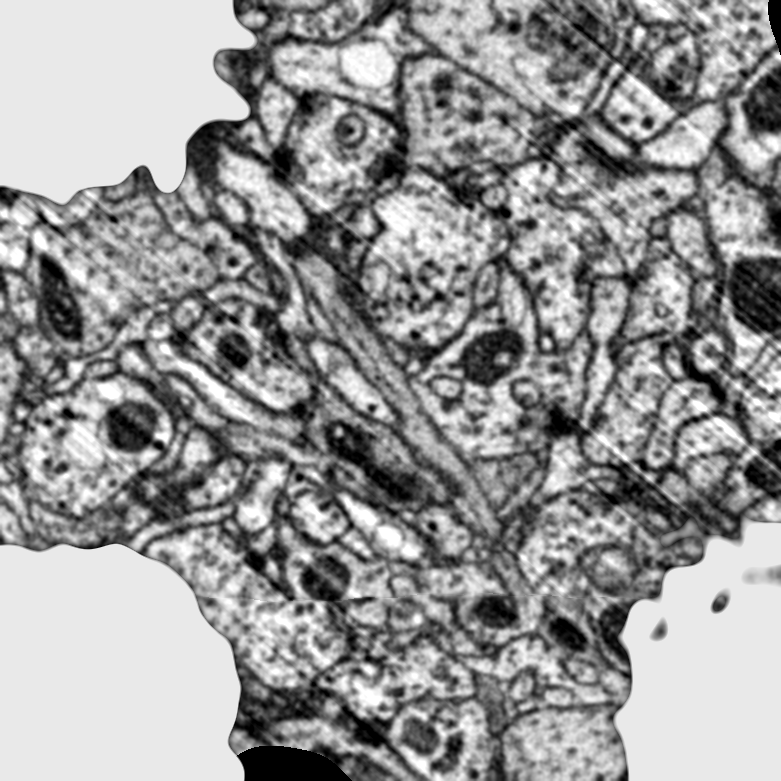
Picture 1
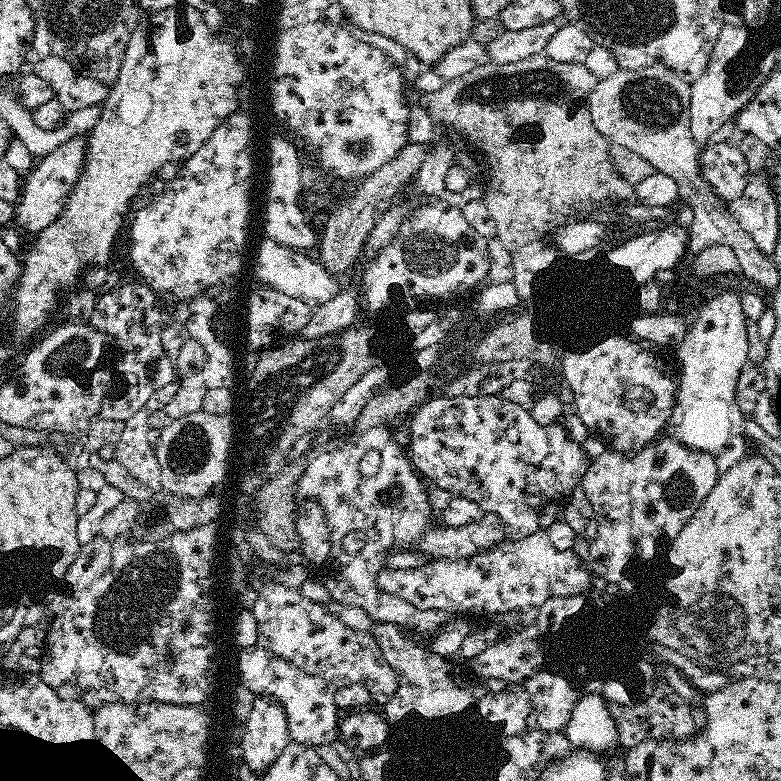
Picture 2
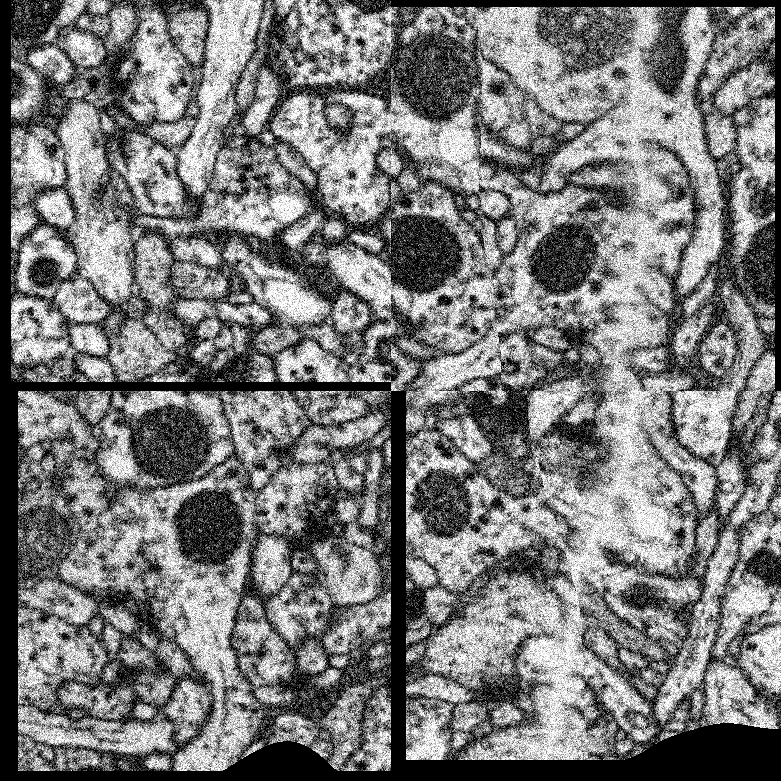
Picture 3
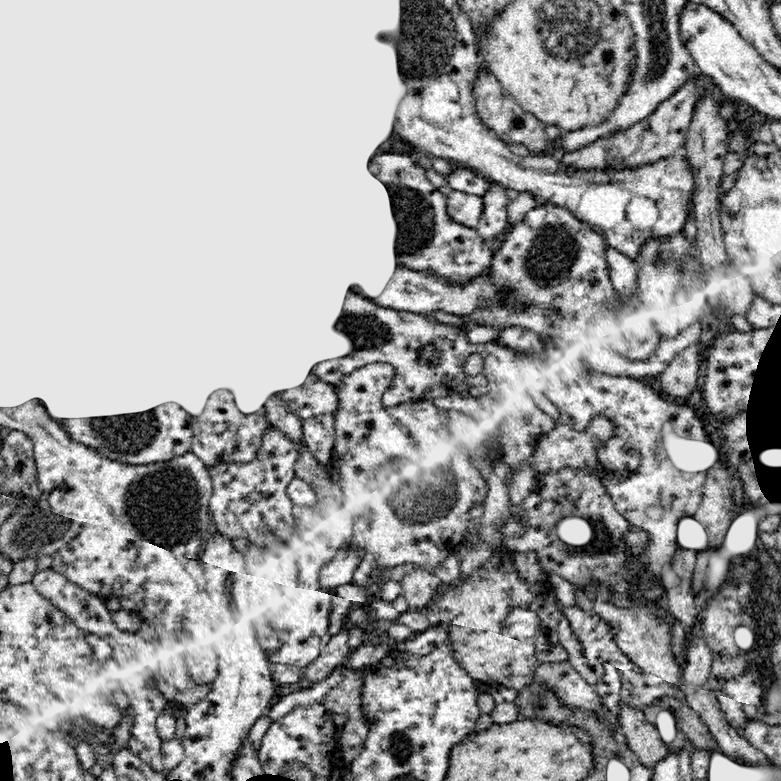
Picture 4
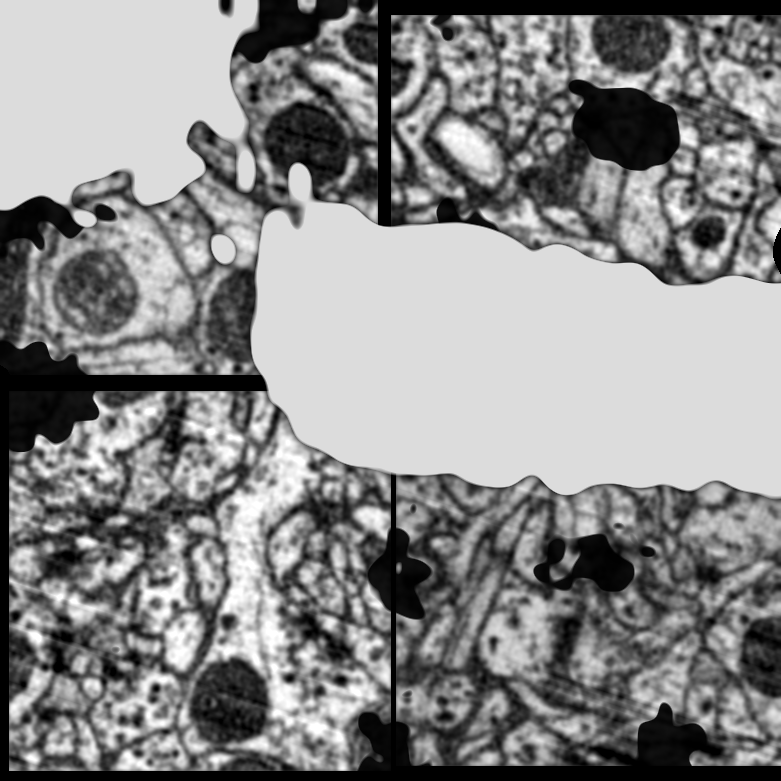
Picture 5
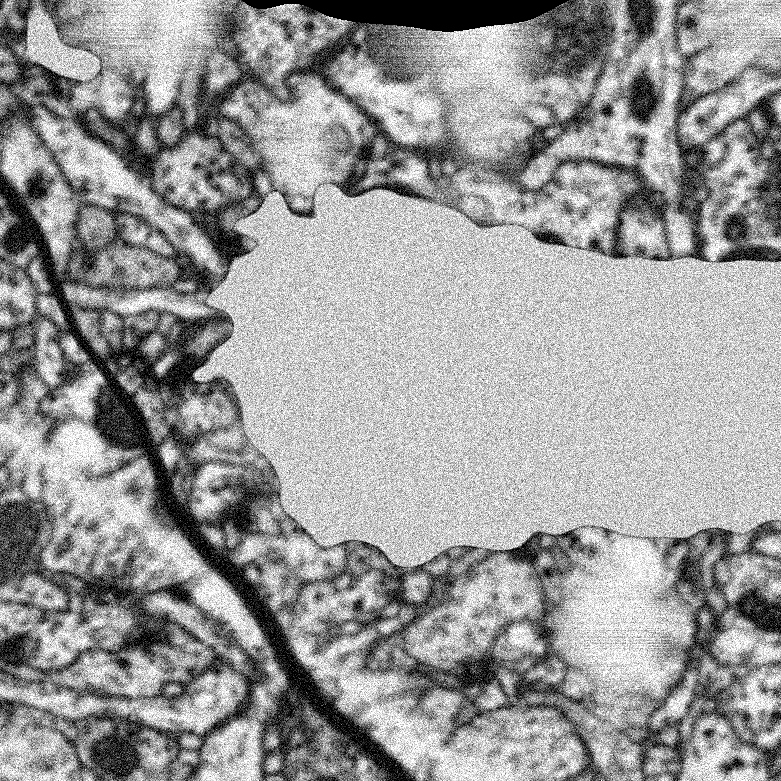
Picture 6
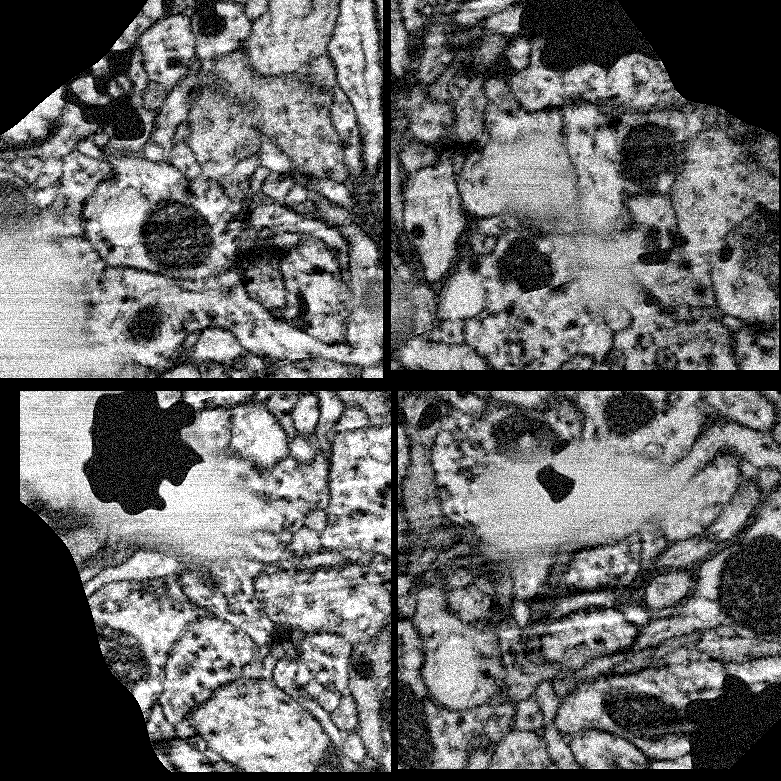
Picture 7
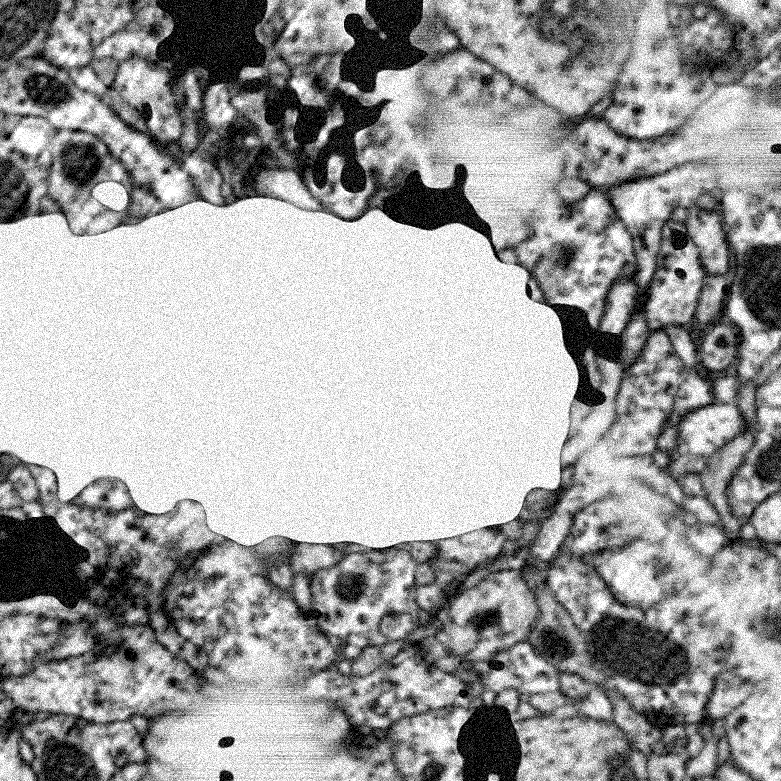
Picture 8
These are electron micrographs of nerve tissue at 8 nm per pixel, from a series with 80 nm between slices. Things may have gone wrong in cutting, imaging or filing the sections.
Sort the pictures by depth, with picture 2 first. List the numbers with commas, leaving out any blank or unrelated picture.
2, 1, 8, 7, 6, 3, 5, 4

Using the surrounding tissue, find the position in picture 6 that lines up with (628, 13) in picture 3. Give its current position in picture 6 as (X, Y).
(603, 16)

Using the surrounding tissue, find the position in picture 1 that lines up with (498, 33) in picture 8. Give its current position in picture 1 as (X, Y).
(485, 43)

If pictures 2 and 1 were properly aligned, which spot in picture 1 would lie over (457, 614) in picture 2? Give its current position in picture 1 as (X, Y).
(584, 284)

